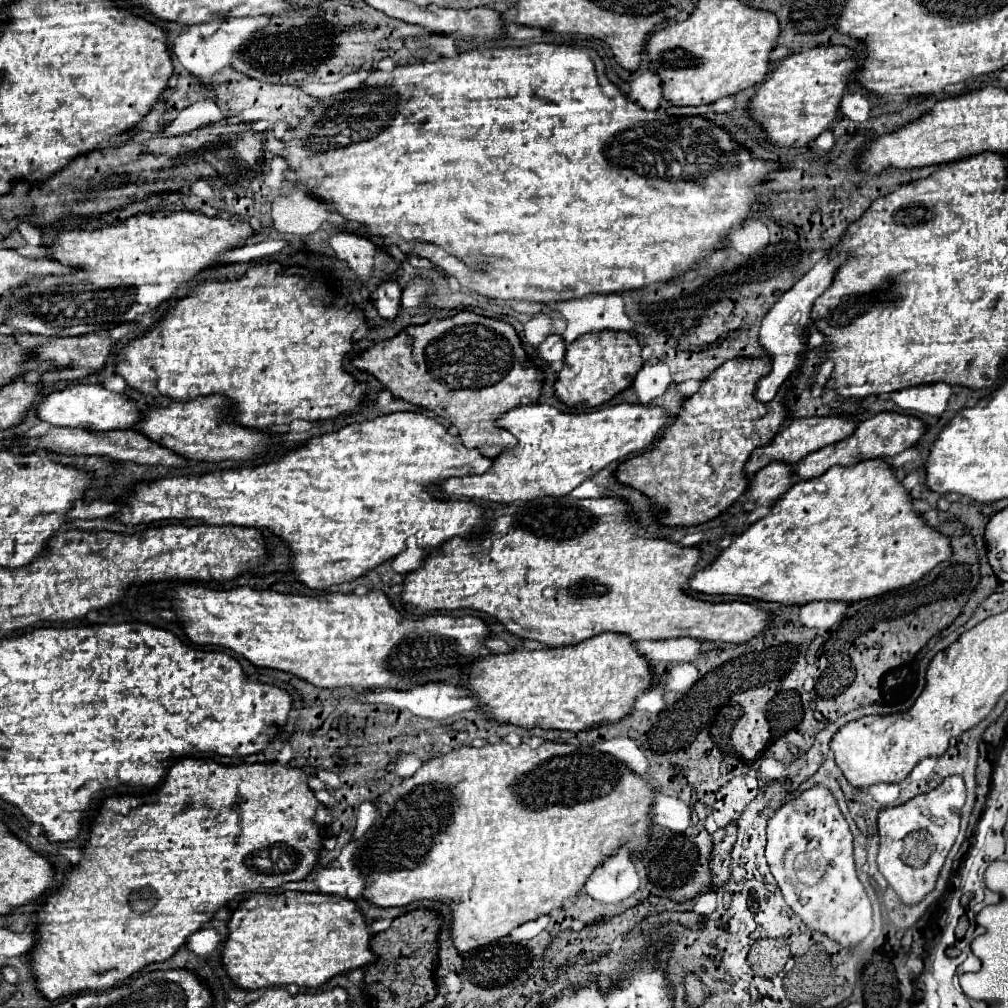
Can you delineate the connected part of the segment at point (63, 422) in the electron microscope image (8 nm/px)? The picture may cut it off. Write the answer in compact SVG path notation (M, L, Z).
M75 383L61 391L53 391L51 395L43 397L43 401L35 407L39 421L45 421L55 427L83 427L91 431L113 431L113 429L127 429L133 421L139 421L139 411L135 401L127 399L121 393L111 393L101 385L85 385Z

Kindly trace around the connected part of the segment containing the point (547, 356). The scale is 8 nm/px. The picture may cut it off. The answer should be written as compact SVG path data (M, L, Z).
M549 335L539 347L537 347L537 355L539 359L553 363L553 361L561 361L565 357L565 343L559 335Z

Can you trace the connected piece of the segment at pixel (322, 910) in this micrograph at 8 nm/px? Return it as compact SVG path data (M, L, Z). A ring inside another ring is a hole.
M295 891L279 895L257 893L239 903L239 907L227 921L227 929L229 935L221 953L225 973L233 979L237 987L249 991L291 983L299 987L319 987L331 977L347 973L351 969L359 969L375 959L369 949L371 933L365 919L357 911L355 903L343 897L321 893L295 893Z

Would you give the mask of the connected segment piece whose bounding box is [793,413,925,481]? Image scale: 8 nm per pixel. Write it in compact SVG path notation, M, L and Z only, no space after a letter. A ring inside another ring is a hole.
M879 413L873 415L867 421L861 421L857 425L857 429L853 431L853 435L849 435L847 439L833 443L829 447L823 447L807 457L803 457L795 469L793 475L801 481L807 479L815 479L819 475L823 475L827 469L831 469L833 465L855 465L859 461L867 461L867 459L883 459L883 457L891 457L897 455L905 449L909 449L911 445L917 443L917 439L923 435L925 425L917 419L917 417L909 417L909 415L899 415L899 413Z

